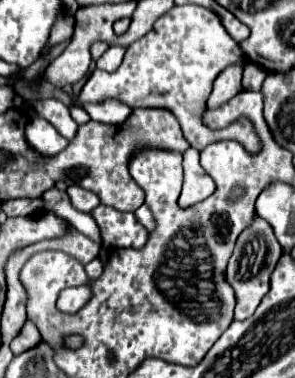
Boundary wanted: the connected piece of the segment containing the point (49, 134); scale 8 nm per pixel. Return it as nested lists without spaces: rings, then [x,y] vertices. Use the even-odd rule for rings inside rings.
[[[40,117],[30,119],[24,129],[24,139],[40,157],[52,157],[68,145],[68,139],[60,137],[60,133],[56,133],[56,129],[52,129],[52,125]]]

